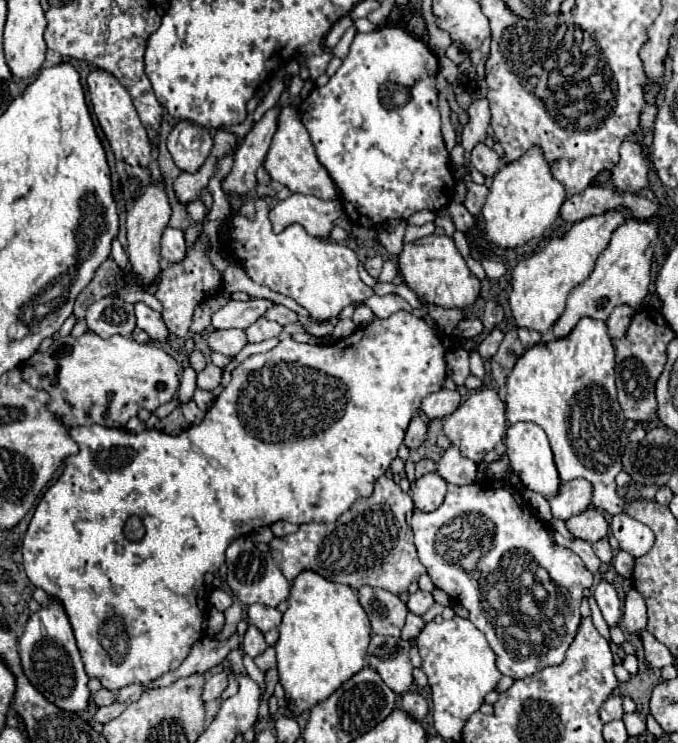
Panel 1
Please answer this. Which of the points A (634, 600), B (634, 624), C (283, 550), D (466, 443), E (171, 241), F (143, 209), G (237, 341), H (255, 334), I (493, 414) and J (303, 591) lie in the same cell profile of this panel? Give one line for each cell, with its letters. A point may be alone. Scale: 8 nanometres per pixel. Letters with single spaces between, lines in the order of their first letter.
A B
C
D I
E
F
G
H
J

